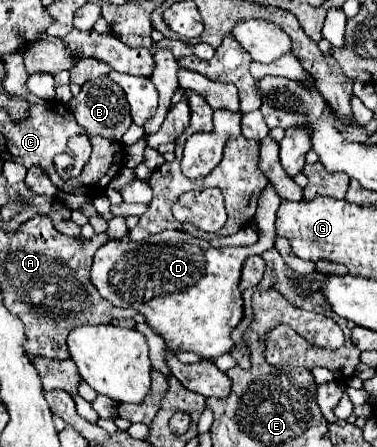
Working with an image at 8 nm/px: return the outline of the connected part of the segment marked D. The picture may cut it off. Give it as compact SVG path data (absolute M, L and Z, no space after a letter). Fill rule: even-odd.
M174 229L174 231L162 231L162 233L152 235L152 237L148 237L148 239L142 239L142 241L110 241L110 243L106 243L104 247L100 247L100 249L96 251L96 255L94 255L94 265L92 265L90 275L92 275L92 283L96 285L96 289L100 291L100 295L102 295L104 299L108 299L112 305L118 305L118 307L134 307L134 309L138 309L140 313L144 313L144 315L146 315L146 323L166 339L166 345L168 345L172 351L184 349L184 351L194 351L196 355L206 357L206 359L208 359L208 357L210 357L210 359L216 359L216 357L220 357L220 355L224 355L224 353L230 353L230 351L234 349L232 329L242 321L242 315L244 315L244 299L242 299L240 285L238 285L238 277L240 277L240 273L242 273L242 265L246 263L246 257L266 251L266 247L262 247L262 245L266 245L266 241L262 243L259 237L258 242L250 246L212 247L206 239L194 237L194 235L186 233L186 231L178 231L178 229Z

